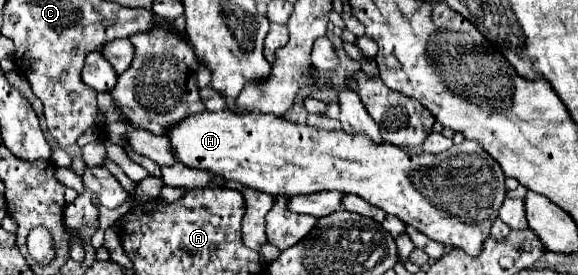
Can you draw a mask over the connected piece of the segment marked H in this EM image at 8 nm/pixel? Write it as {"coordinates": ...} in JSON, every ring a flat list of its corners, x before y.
{"coordinates":[[228,109,220,113,202,111,198,115,190,115,174,123,174,127,168,127,164,135,172,145,172,155,176,157,176,161,180,161,186,167,208,171,214,177,238,181,244,187,258,189,272,197,278,195,294,197,316,191,354,193,364,201,368,201,370,205,376,205,382,211,396,215,406,225,416,227,430,239,462,249,468,255,480,255,482,245,490,235,490,227,498,217,498,209,506,195,502,169,474,141,464,141,462,145,454,145,438,155,410,153,386,141,374,143,370,137,362,133,314,129,308,125,294,123,286,117,264,115,264,113,234,115]]}

